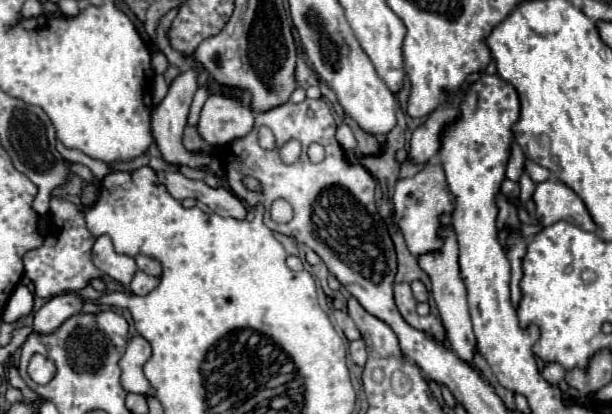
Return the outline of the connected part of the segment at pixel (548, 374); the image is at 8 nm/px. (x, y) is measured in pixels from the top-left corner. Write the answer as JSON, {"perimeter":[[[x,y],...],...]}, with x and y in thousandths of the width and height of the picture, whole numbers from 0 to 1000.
{"perimeter":[[[894,879],[891,894],[887,894],[887,913],[900,928],[900,932],[910,932],[923,908],[923,894],[913,884],[913,879]]]}

